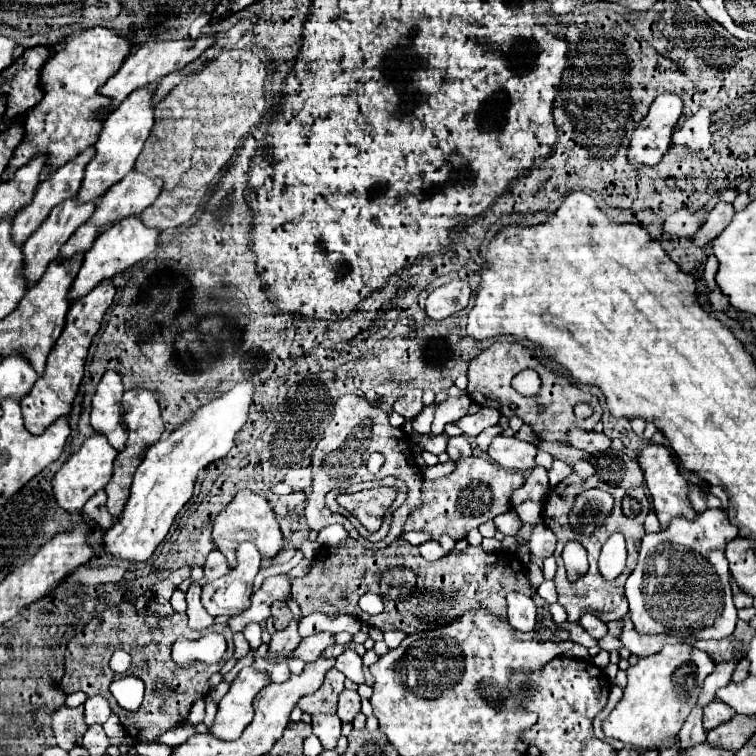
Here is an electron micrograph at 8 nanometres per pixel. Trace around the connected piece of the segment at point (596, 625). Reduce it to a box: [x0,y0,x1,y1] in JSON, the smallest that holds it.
[580,615,608,639]

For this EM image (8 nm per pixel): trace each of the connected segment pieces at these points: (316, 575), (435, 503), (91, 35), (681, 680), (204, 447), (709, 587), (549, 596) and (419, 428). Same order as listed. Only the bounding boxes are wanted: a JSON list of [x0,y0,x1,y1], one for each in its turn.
[[292,537,536,633],[410,457,524,541],[2,27,130,181],[602,643,712,751],[104,383,254,563],[626,509,738,639],[538,581,556,603],[412,406,434,434]]

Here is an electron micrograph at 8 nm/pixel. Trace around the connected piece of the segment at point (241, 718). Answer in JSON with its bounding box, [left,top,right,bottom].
[210,667,270,741]

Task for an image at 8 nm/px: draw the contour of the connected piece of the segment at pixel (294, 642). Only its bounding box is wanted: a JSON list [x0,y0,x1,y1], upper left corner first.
[268,619,300,657]

